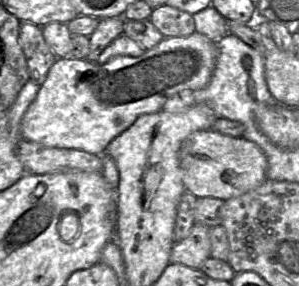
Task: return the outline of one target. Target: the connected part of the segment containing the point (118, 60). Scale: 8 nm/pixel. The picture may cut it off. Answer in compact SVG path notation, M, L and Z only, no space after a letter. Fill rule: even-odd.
M196 32L184 37L164 37L155 47L138 57L116 56L101 65L87 59L57 58L22 118L22 138L46 147L78 149L103 155L109 143L139 116L161 111L165 102L182 90L197 91L206 87L211 80L216 59L215 41Z

